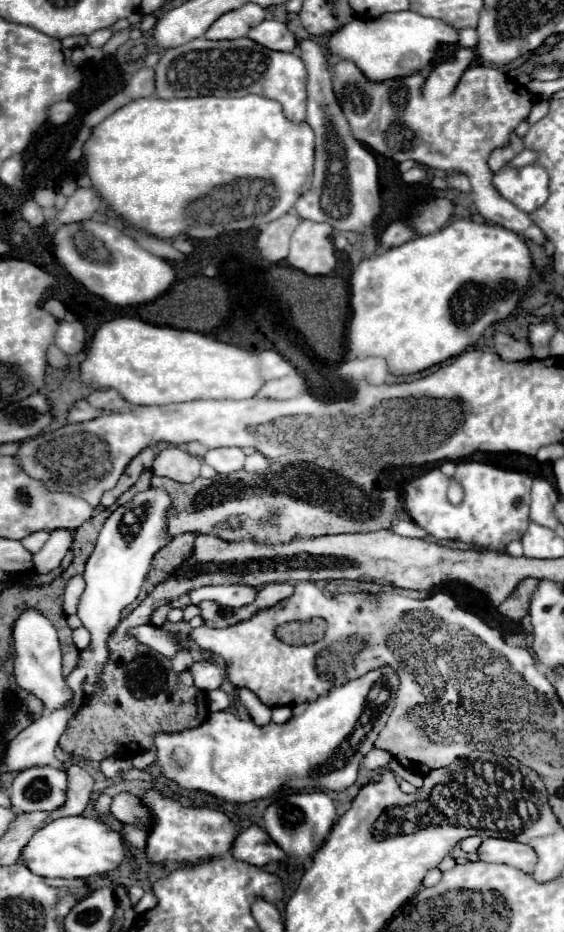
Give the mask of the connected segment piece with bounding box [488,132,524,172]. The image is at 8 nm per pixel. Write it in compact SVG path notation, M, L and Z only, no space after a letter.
M512 132L511 135L513 143L509 147L498 148L491 153L488 159L488 166L492 172L499 170L504 164L524 150L522 139L520 139L514 132Z

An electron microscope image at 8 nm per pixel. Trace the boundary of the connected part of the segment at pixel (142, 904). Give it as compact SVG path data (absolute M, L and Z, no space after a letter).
M147 891L142 897L142 900L140 900L140 902L134 906L134 910L136 910L136 914L142 914L142 912L150 910L152 906L156 906L156 897L152 891Z

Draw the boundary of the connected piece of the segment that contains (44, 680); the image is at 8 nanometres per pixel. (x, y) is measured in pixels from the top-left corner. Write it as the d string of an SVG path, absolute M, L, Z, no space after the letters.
M36 608L24 610L24 614L20 616L20 634L14 634L14 644L16 644L14 674L16 674L16 682L24 690L36 694L50 712L74 700L74 692L66 686L62 678L62 652L60 652L56 628L40 610Z

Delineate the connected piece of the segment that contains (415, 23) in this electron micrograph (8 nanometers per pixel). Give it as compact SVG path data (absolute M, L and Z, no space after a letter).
M412 10L369 19L356 16L348 26L340 28L328 38L328 50L332 54L356 62L356 66L360 66L360 70L364 70L364 74L372 80L398 78L420 72L426 64L432 62L434 54L448 44L460 44L460 32L452 24L440 18L416 14Z

